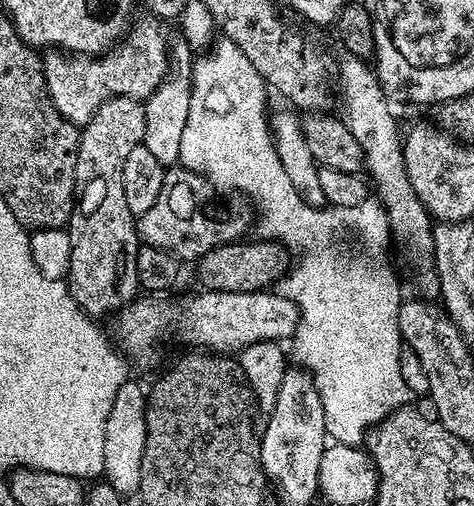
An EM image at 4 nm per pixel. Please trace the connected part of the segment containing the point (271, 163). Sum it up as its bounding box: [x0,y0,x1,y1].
[178,39,412,445]

